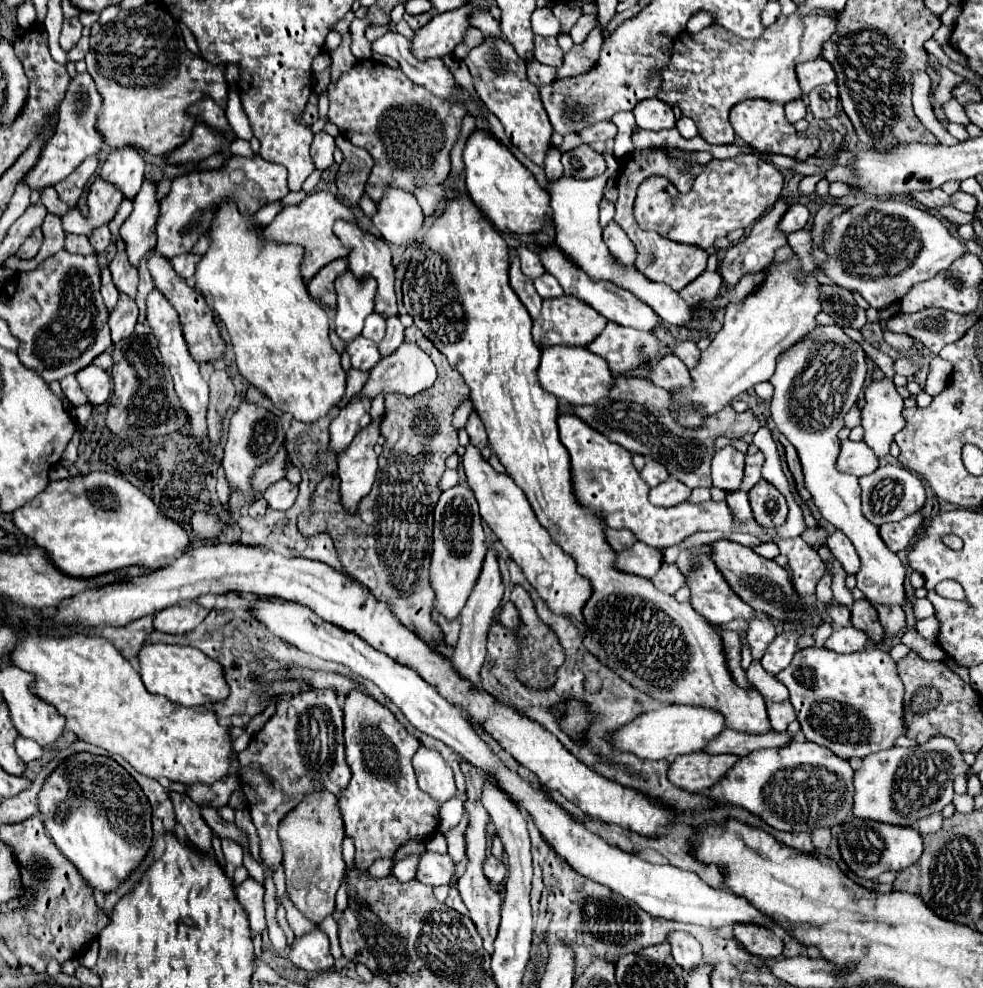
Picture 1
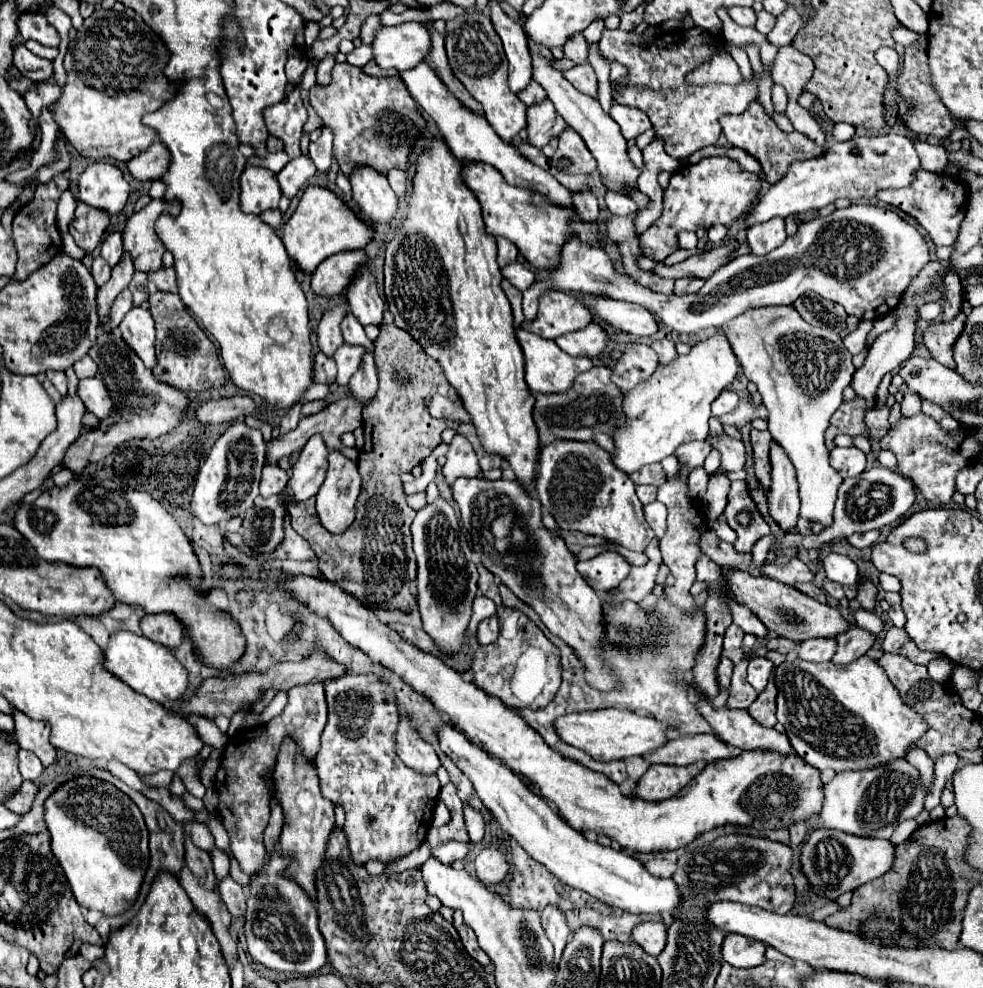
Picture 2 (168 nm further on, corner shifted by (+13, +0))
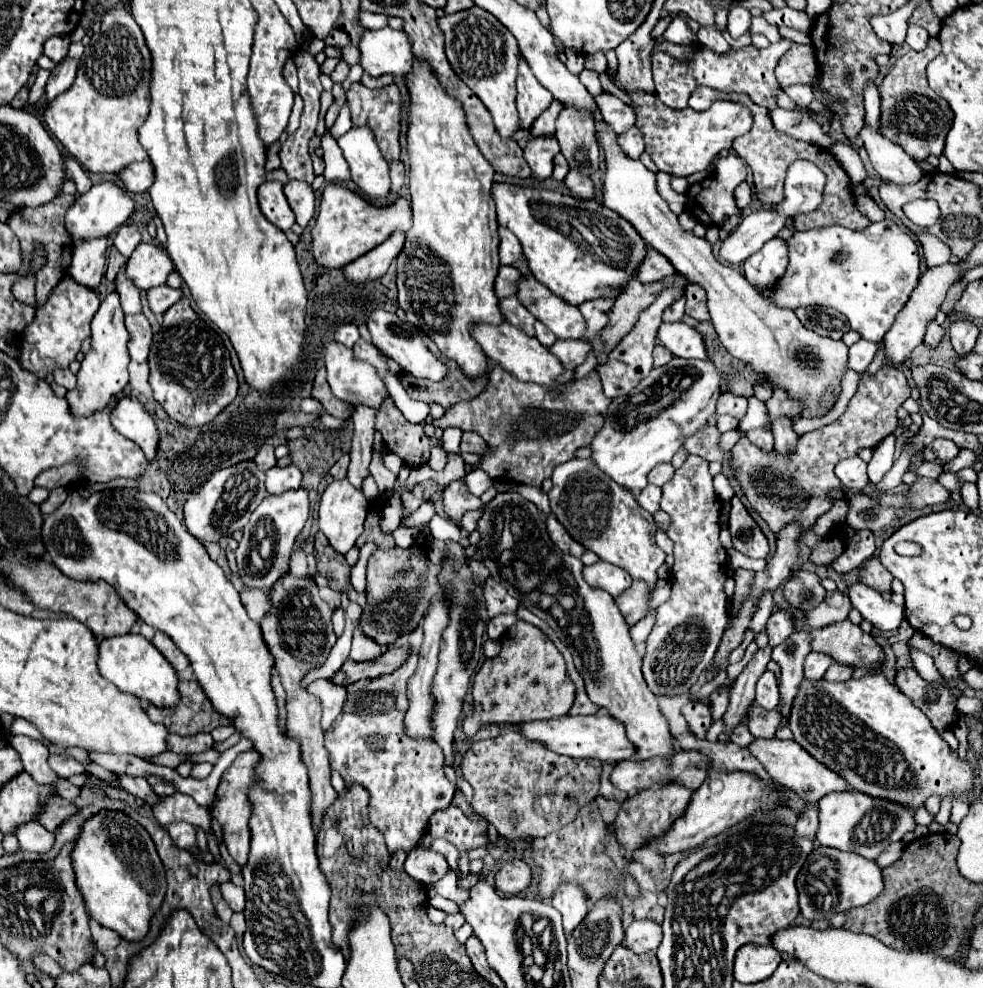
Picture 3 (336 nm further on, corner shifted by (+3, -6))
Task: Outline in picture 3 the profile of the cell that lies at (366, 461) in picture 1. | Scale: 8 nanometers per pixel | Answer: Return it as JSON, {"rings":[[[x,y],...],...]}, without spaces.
{"rings":[[[347,479],[343,481],[333,481],[319,503],[319,529],[323,531],[323,535],[327,537],[329,545],[337,551],[337,553],[347,553],[357,537],[363,533],[363,523],[367,517],[367,509],[369,509],[369,501],[363,495],[363,491],[355,489],[353,485],[349,485]]]}

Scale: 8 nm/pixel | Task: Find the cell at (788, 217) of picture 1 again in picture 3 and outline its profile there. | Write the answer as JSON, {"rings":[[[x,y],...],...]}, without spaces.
{"rings":[[[773,237],[743,263],[743,275],[757,291],[773,291],[775,283],[785,275],[787,263],[785,241]]]}

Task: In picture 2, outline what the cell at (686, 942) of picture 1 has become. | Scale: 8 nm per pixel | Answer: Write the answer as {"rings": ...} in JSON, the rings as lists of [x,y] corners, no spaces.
{"rings":[[[647,921],[633,929],[633,941],[639,943],[649,955],[657,957],[661,949],[665,949],[667,925],[661,921]]]}

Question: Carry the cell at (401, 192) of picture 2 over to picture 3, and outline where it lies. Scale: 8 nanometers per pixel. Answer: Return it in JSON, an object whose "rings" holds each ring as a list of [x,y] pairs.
{"rings":[[[389,161],[389,175],[391,175],[391,191],[399,193],[405,181],[405,173],[403,173],[403,163],[401,161]]]}

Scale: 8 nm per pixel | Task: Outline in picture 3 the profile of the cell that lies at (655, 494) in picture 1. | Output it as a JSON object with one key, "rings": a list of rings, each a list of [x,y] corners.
{"rings":[[[647,485],[637,497],[637,503],[647,509],[649,513],[655,513],[659,509],[659,499],[661,499],[661,489],[655,485]]]}

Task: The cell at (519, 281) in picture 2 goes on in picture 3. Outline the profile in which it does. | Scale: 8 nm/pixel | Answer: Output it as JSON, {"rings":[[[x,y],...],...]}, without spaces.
{"rings":[[[501,267],[497,277],[495,277],[495,293],[499,299],[511,297],[517,291],[517,283],[519,283],[519,271],[515,267]]]}

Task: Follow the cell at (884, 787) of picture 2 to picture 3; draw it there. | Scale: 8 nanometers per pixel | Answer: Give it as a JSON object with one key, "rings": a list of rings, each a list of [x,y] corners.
{"rings":[[[859,791],[829,793],[819,803],[819,829],[815,843],[821,847],[835,847],[841,851],[853,851],[865,859],[875,859],[887,845],[901,841],[901,837],[915,829],[913,813],[897,803],[873,799]]]}

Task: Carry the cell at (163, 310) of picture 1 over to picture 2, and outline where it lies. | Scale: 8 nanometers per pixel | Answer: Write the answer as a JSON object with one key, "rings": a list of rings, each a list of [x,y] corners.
{"rings":[[[145,305],[133,307],[119,325],[127,345],[143,359],[145,367],[153,369],[157,365],[155,353],[155,325],[149,309]]]}

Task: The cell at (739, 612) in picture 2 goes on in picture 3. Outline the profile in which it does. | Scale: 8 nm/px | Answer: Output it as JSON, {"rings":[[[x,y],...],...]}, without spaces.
{"rings":[[[775,611],[767,621],[767,633],[769,633],[771,647],[777,647],[779,643],[783,643],[793,631],[795,631],[795,623],[793,623],[791,611]]]}

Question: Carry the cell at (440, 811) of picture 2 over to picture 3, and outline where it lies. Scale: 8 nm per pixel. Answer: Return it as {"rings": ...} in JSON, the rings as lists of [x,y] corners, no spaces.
{"rings":[[[449,805],[443,811],[435,811],[429,823],[431,837],[443,837],[453,843],[459,851],[459,877],[469,875],[469,857],[467,851],[475,847],[485,847],[489,843],[487,837],[487,819],[479,815],[479,819],[467,817],[459,807]]]}

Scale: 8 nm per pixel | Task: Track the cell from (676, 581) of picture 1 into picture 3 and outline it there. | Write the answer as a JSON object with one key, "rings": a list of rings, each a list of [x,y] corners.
{"rings":[[[633,581],[631,587],[627,587],[621,595],[615,597],[615,605],[619,607],[623,619],[627,621],[629,627],[633,627],[639,619],[643,619],[647,615],[647,605],[649,599],[647,597],[647,585],[643,581]]]}

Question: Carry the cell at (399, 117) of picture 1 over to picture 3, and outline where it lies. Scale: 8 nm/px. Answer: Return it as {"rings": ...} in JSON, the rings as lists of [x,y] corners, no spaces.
{"rings":[[[353,83],[349,93],[347,93],[347,101],[349,101],[349,107],[351,107],[353,125],[355,127],[359,127],[359,125],[371,127],[383,157],[387,161],[399,159],[399,105],[401,105],[399,89],[395,85],[387,85],[383,89],[367,89],[361,83]]]}

